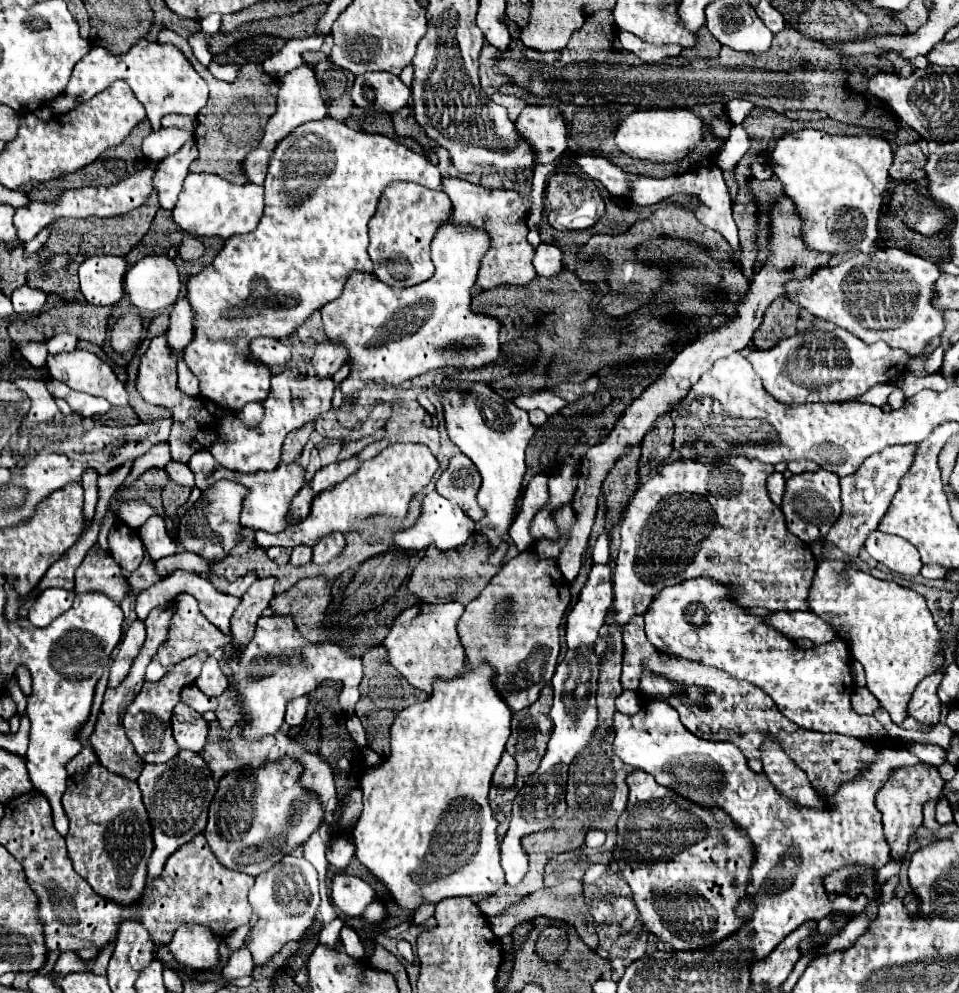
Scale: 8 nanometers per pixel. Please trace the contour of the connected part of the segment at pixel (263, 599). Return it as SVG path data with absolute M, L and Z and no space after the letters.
M274 576L260 578L242 596L242 602L236 608L232 622L230 622L234 646L244 646L254 636L256 620L262 616L262 612L268 608L268 602L274 598L276 584L278 584L278 578L274 578Z

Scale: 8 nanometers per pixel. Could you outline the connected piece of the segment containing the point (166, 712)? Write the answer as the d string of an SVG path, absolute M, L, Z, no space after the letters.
M200 652L196 656L190 656L188 660L182 660L176 666L170 666L168 672L164 674L162 680L158 682L146 682L140 690L140 694L134 698L134 702L128 706L126 714L124 714L124 728L126 728L126 736L128 740L134 744L136 754L144 760L144 762L154 762L154 764L162 764L172 760L172 756L178 754L176 742L172 740L172 728L170 728L170 716L172 716L172 708L176 702L180 702L178 694L182 684L194 684L196 676L200 674L200 668L204 664L204 660L208 658L208 654Z

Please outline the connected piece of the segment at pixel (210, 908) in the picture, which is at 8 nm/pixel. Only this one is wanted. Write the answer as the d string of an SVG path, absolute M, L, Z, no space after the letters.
M200 834L196 840L184 844L180 852L174 852L172 860L168 860L168 868L164 868L164 876L154 880L152 886L144 890L144 908L140 912L140 920L158 946L168 944L168 940L172 940L172 932L180 924L204 924L210 926L216 936L226 938L238 926L250 922L252 906L246 896L252 886L252 876L226 870L222 864L218 864L204 840L204 834Z

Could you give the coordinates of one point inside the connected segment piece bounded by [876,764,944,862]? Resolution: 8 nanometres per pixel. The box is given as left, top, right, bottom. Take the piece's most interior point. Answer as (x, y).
(900, 801)

